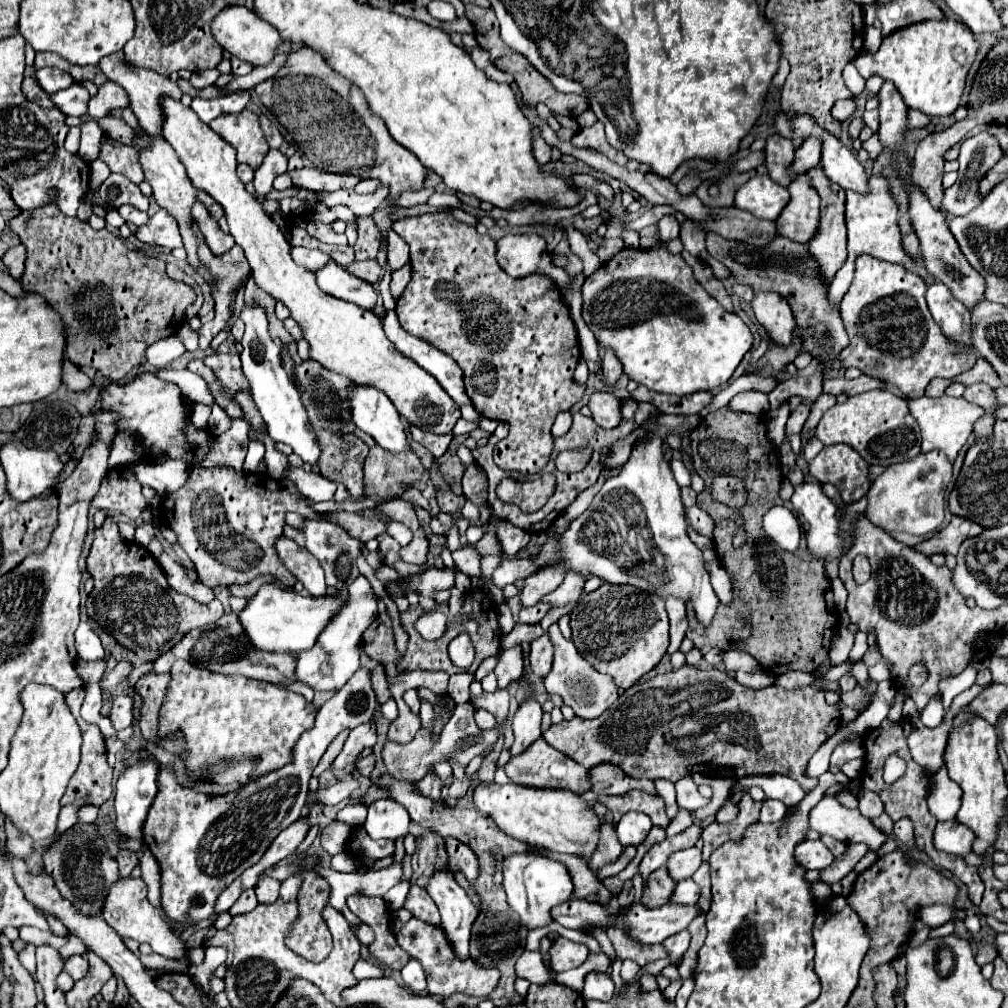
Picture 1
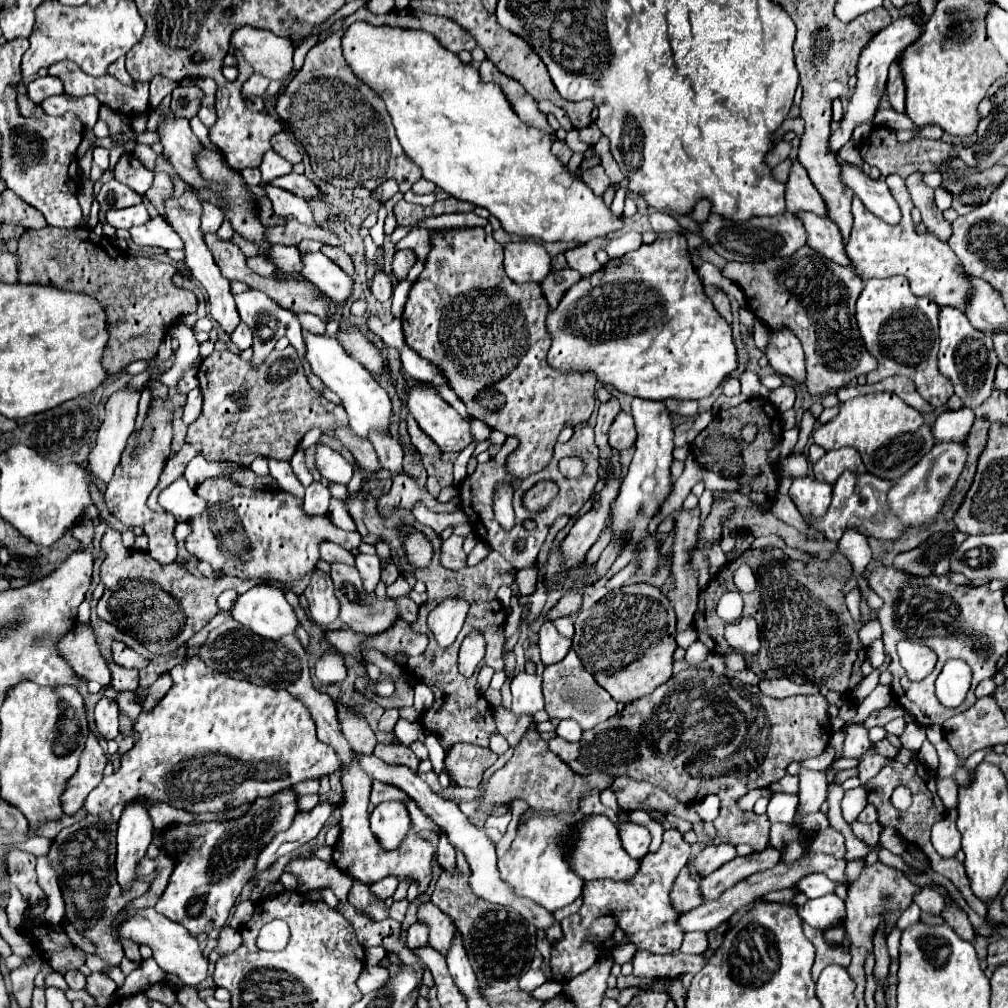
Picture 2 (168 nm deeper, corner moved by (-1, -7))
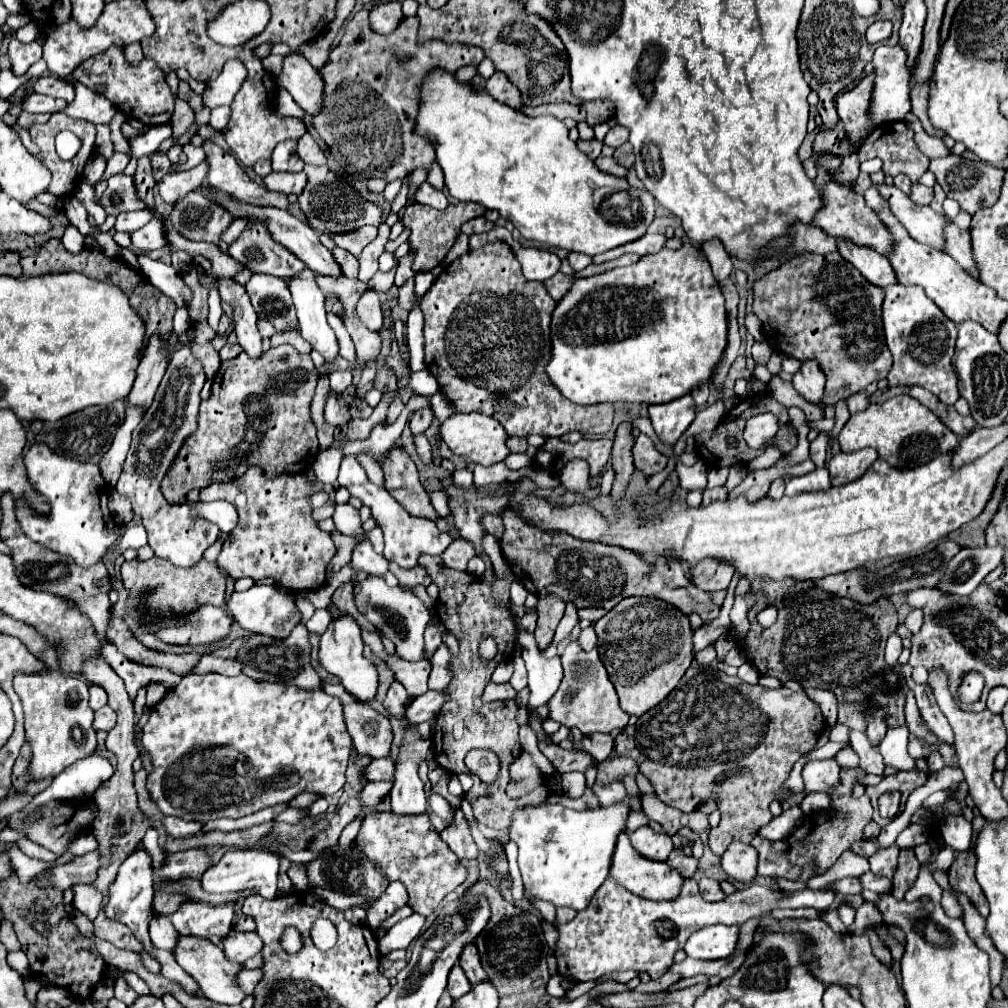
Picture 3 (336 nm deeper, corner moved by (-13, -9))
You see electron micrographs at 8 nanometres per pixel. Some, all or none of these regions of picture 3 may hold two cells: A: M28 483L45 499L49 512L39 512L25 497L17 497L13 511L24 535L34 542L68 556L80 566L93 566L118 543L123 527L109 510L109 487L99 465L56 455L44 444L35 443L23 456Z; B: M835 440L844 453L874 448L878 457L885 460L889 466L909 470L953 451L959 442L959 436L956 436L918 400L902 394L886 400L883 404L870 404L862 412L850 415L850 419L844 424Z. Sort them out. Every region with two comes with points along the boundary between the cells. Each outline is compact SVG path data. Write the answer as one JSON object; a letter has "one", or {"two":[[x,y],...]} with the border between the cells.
{"A":"one","B":"one"}

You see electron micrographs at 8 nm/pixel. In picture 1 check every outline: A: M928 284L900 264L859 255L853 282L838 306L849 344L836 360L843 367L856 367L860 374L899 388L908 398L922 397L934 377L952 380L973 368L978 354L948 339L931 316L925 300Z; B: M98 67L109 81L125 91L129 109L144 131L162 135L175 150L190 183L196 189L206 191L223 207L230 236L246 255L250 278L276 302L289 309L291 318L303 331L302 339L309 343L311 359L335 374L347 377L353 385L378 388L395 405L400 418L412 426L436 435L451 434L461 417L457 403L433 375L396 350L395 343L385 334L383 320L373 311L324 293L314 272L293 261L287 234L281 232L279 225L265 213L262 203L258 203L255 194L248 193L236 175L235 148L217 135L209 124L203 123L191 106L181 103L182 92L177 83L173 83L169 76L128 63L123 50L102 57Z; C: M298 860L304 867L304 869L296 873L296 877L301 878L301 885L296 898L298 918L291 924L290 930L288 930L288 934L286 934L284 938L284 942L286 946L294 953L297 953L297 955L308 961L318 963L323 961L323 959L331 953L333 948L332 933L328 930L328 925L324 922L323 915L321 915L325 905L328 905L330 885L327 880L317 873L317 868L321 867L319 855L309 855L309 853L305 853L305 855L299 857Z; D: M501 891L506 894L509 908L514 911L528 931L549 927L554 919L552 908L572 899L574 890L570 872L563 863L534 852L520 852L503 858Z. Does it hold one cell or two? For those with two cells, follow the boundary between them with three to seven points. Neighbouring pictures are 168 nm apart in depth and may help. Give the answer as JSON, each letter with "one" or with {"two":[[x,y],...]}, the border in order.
{"A":"one","B":{"two":[[180,100],[167,95],[159,99],[158,106],[162,113],[160,132],[162,134]]},"C":"one","D":"one"}

